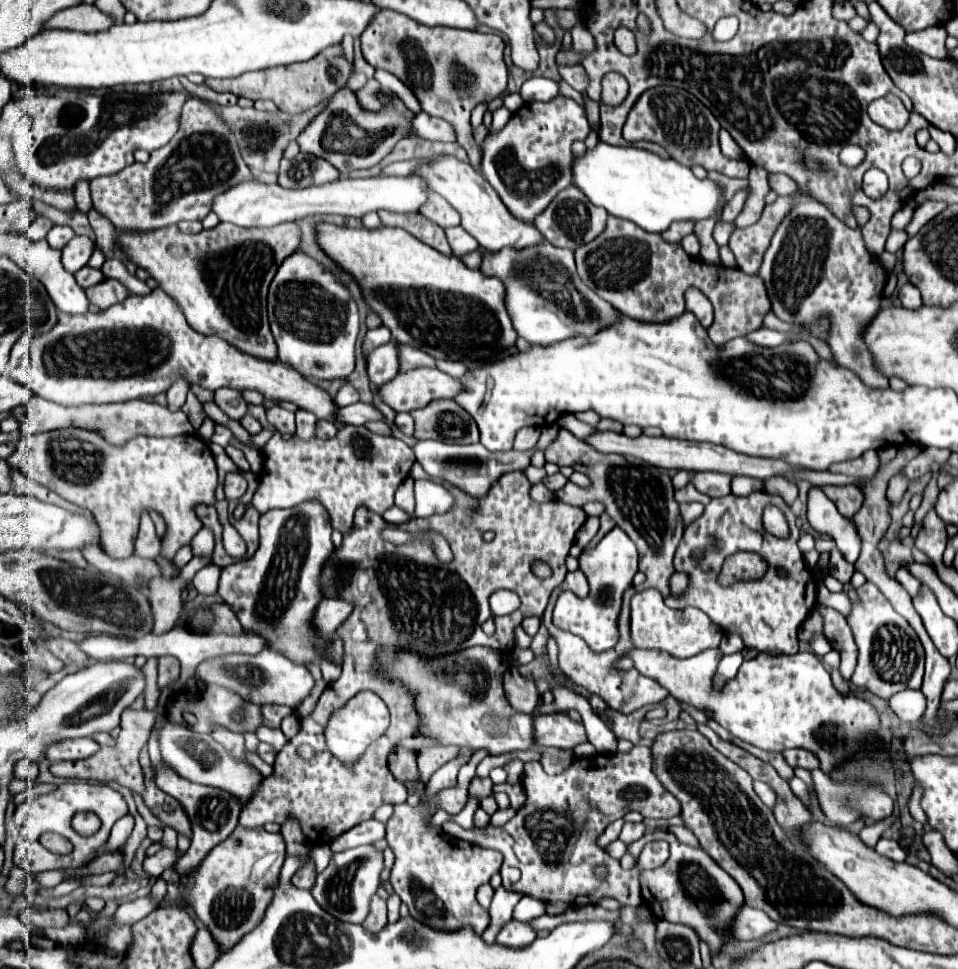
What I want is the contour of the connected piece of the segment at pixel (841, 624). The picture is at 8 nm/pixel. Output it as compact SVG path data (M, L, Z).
M819 606L823 618L825 618L825 636L831 642L833 648L839 650L841 654L841 666L839 672L843 678L851 678L853 670L855 670L855 662L857 662L857 646L853 642L853 634L849 630L847 620L833 608L827 606Z

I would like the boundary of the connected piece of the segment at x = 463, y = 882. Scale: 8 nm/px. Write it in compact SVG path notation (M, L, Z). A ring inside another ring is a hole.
M477 762L461 766L459 784L455 788L439 790L433 796L427 796L427 786L421 782L405 782L409 794L419 796L417 806L395 804L393 816L385 824L385 840L395 854L395 864L391 868L389 882L393 892L409 906L413 918L421 922L429 922L429 926L437 926L441 930L457 930L465 924L471 924L477 934L483 934L489 926L489 912L479 906L475 892L481 884L489 882L493 874L499 872L503 854L497 850L481 848L477 844L453 838L443 832L441 826L431 826L431 816L439 810L449 815L458 814L467 800L467 786L475 776Z

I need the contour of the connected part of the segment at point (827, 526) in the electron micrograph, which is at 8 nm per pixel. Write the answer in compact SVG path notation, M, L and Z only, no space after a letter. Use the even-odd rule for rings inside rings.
M819 488L809 490L807 520L811 528L815 528L817 532L829 534L837 542L837 548L845 556L845 560L855 564L855 560L859 558L859 548L861 548L857 530L851 524L851 520L845 520L837 512L833 502L823 492L819 492Z

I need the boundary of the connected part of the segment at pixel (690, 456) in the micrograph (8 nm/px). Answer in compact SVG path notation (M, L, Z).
M595 430L593 434L589 434L587 438L583 438L585 444L593 446L597 452L603 454L621 454L621 456L635 456L641 458L645 462L649 462L651 466L657 468L675 468L675 470L715 470L715 472L725 472L725 474L745 474L751 478L771 478L777 474L783 474L787 470L797 470L795 466L789 466L781 460L765 460L765 458L749 458L745 454L737 454L733 450L727 450L725 446L717 446L711 442L689 442L689 440L677 440L677 438L655 438L655 436L645 436L641 434L639 438L627 438L625 434L617 434L617 432L599 432Z

